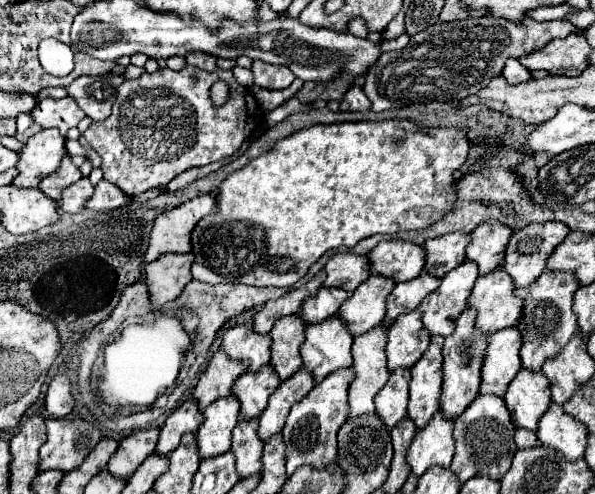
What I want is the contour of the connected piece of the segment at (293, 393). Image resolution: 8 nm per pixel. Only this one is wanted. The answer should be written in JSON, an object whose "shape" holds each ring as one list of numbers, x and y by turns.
{"shape":[[300,369,296,371,290,379,286,379,270,397,268,407,264,409,264,413,260,415,260,427,258,427,258,435,262,441,268,441,274,433,278,433,284,423,286,417,290,413,290,407,296,401,302,401,312,389,314,389,314,377,308,369]]}

